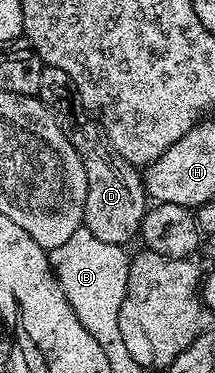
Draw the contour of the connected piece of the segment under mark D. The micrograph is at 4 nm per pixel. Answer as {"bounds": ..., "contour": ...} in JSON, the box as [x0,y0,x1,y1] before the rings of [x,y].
{"bounds":[40,67,148,246],"contour":[[[43,67],[40,78],[41,99],[52,106],[52,111],[58,117],[62,131],[72,142],[76,154],[84,162],[84,170],[88,178],[88,198],[84,202],[84,227],[100,242],[112,242],[123,246],[129,245],[129,240],[139,235],[142,230],[142,219],[148,211],[148,197],[144,176],[135,165],[129,164],[110,144],[110,139],[103,132],[101,124],[82,105],[78,96],[76,82],[64,74],[59,68]]]}

